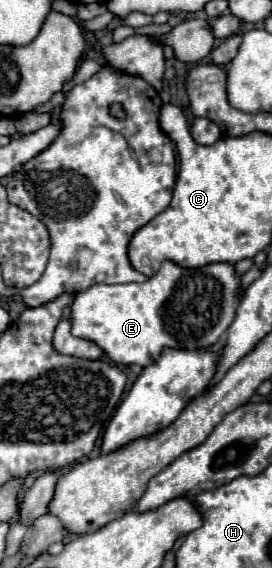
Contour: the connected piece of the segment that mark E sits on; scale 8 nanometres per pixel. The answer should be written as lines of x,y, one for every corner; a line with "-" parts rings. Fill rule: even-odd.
163,261
161,269
143,283
93,285
75,295
71,305
71,333
93,341
117,365
149,365
163,347
197,349
215,345
235,319
239,275
229,263
183,269

